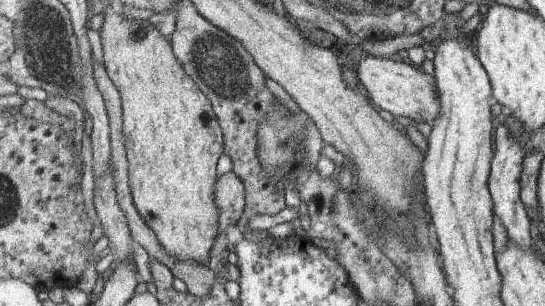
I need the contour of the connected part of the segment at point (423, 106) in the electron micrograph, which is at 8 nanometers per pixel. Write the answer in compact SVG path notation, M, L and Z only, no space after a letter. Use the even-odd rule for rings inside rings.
M366 55L357 67L357 81L373 105L384 114L406 117L428 125L433 125L440 118L441 103L436 91L436 77L419 71L405 61Z

